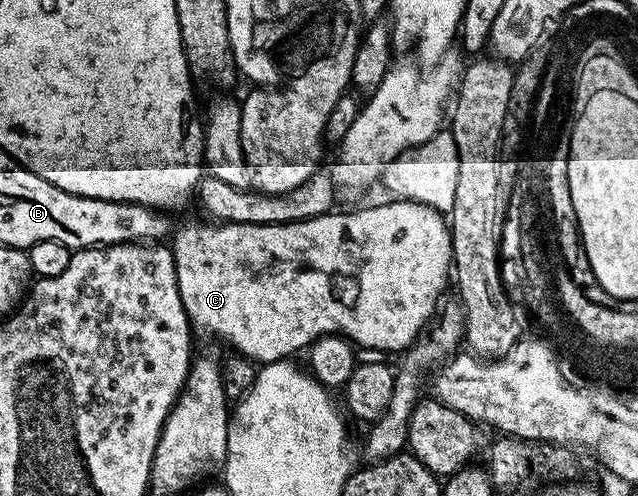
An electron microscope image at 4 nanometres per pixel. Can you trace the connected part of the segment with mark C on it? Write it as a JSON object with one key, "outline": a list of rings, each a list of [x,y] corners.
{"outline":[[[414,200],[389,201],[391,204],[374,204],[371,208],[362,208],[359,212],[338,212],[331,210],[324,216],[313,216],[310,220],[297,220],[291,224],[223,224],[221,222],[205,222],[206,224],[186,224],[175,231],[172,236],[172,251],[176,278],[182,305],[190,327],[195,333],[203,332],[206,336],[215,336],[226,344],[231,344],[233,351],[259,365],[275,363],[293,357],[293,352],[309,349],[315,340],[322,336],[345,337],[350,344],[359,348],[372,347],[389,354],[405,353],[406,349],[426,331],[435,319],[443,299],[442,291],[452,280],[452,238],[447,217],[427,204],[417,204]]]}

